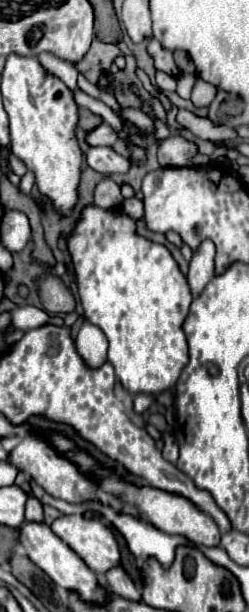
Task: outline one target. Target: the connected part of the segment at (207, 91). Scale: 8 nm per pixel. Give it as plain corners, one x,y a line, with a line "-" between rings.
200,77
196,79
196,85
192,89
192,103
196,107
206,107
212,103
212,99
216,97
216,87
212,87
210,83
204,83

